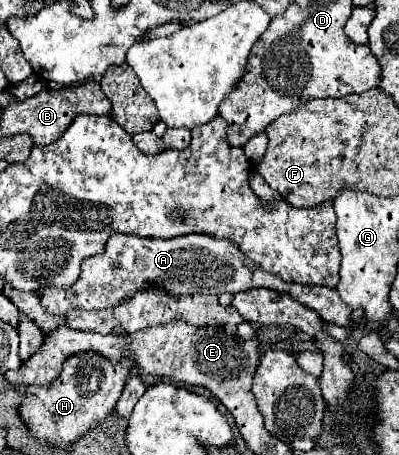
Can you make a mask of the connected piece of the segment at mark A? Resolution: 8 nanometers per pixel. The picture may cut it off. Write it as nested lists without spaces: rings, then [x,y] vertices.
[[[113,233],[105,245],[103,255],[87,257],[81,263],[79,279],[69,289],[47,287],[43,291],[43,303],[53,315],[65,315],[65,311],[71,311],[73,307],[99,311],[101,307],[117,305],[119,301],[133,295],[133,291],[139,291],[149,283],[155,287],[165,287],[173,295],[221,295],[267,287],[287,293],[289,297],[293,297],[293,301],[313,309],[327,323],[357,329],[351,319],[353,309],[341,301],[335,289],[285,283],[281,277],[267,273],[253,261],[245,259],[235,241],[203,233],[189,233],[173,239],[145,239],[137,235]]]

